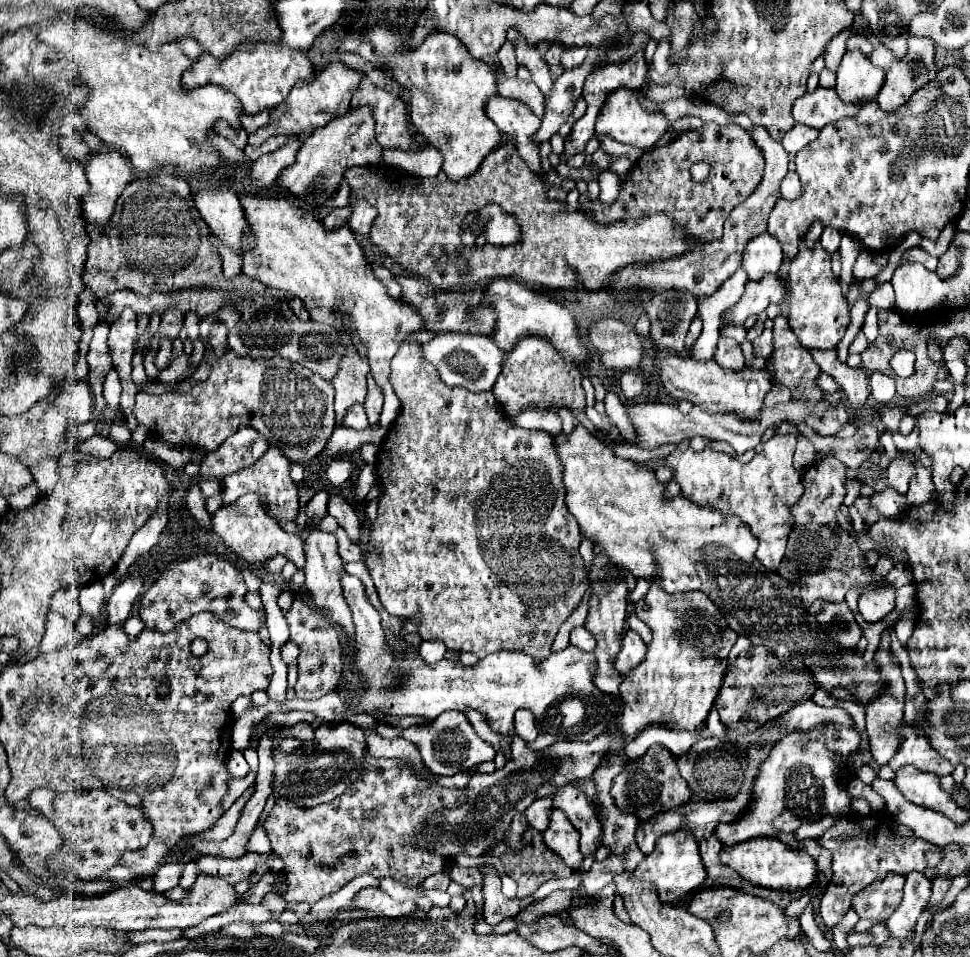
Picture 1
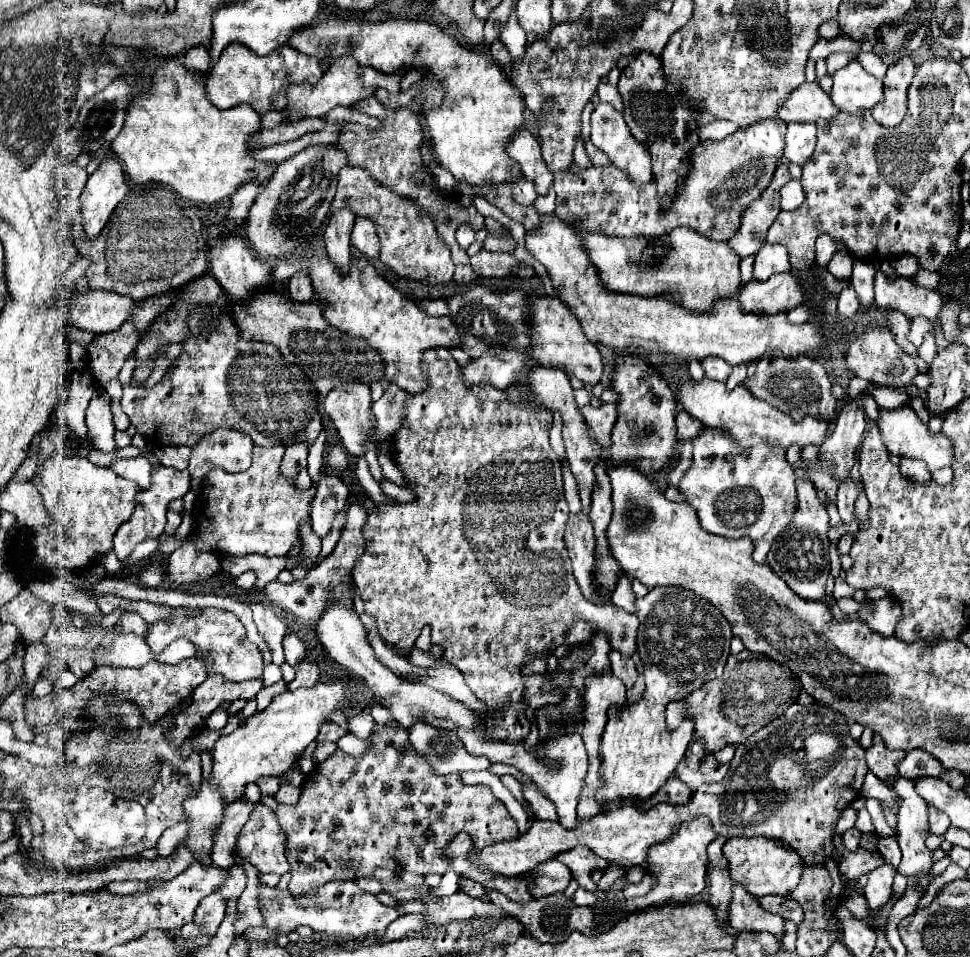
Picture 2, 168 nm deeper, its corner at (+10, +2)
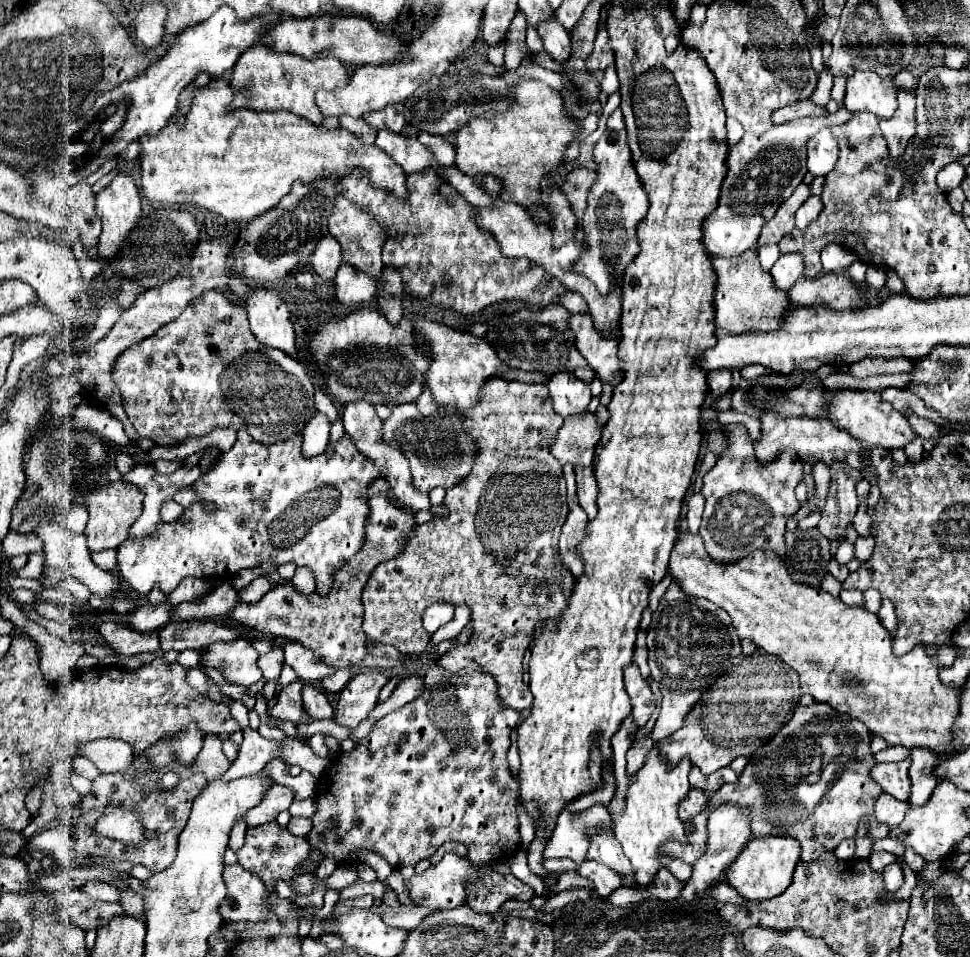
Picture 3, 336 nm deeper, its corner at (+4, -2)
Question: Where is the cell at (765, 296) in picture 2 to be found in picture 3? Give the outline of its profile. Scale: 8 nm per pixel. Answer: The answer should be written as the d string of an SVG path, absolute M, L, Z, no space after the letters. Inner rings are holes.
M825 274L819 278L799 278L789 290L791 306L815 308L825 306L833 310L863 306L863 292L853 286L845 274Z

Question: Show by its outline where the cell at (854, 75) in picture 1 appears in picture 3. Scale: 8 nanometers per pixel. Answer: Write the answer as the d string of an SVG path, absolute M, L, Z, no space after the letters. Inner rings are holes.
M855 72L847 78L843 106L849 112L871 112L877 118L889 118L897 110L897 86L891 78L879 78L875 72Z

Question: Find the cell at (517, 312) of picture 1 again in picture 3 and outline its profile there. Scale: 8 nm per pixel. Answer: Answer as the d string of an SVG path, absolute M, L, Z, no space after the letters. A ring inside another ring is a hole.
M571 314L569 328L575 334L575 348L587 360L587 364L595 370L597 378L617 386L621 376L621 366L617 364L617 340L619 336L605 338L601 336L589 314Z

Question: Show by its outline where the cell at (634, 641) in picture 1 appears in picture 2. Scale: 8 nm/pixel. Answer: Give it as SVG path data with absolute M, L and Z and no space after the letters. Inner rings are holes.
M613 650L613 652L611 652L611 666L613 666L613 674L623 682L623 686L625 686L625 688L633 688L633 684L637 682L635 662L627 660L621 652Z

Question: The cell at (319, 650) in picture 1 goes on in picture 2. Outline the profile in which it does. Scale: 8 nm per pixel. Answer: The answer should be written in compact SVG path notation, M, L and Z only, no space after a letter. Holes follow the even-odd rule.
M303 660L297 668L297 676L295 680L289 684L289 690L297 690L297 688L309 688L317 682L319 678L319 666L311 660Z

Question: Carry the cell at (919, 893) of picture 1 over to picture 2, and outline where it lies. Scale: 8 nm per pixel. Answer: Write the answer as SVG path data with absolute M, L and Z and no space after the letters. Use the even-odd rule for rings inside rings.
M899 776L895 780L895 792L903 798L903 804L899 808L899 816L897 816L897 832L899 832L899 848L903 852L903 858L901 858L901 864L899 864L899 872L905 874L905 876L911 876L911 874L917 874L921 882L927 880L927 872L929 868L933 866L933 852L925 846L925 840L927 840L927 802L915 792L915 782L913 780L907 780L903 776Z

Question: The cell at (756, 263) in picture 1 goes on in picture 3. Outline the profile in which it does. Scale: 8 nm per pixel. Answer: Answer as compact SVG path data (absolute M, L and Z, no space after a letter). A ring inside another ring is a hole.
M797 252L791 254L783 254L771 268L771 276L773 276L773 284L779 290L789 290L791 284L803 276L803 260L801 256L797 256Z

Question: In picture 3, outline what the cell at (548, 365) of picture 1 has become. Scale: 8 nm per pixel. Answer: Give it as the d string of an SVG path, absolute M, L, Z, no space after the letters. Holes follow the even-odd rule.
M587 466L587 468L577 468L575 474L577 474L577 500L579 500L579 506L593 520L595 514L597 514L597 494L599 494L595 472L593 472L591 466Z

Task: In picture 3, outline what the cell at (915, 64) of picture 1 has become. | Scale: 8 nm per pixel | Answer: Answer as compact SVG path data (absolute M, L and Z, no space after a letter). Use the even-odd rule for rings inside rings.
M899 88L897 102L899 102L899 108L895 110L893 118L879 122L883 138L889 144L889 154L893 158L901 156L909 138L915 136L915 96L913 92L907 88Z

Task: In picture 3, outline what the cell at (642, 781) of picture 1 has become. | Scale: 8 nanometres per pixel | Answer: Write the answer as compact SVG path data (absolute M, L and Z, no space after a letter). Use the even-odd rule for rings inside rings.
M689 790L687 796L679 804L679 818L687 820L687 818L695 816L695 812L701 812L701 808L705 808L705 804L707 804L707 796L703 790Z

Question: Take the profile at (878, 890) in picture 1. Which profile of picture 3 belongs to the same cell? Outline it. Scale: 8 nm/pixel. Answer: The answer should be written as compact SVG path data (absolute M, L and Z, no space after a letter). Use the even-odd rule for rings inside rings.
M889 864L881 874L883 874L883 884L887 892L895 892L903 884L903 870L897 864Z

